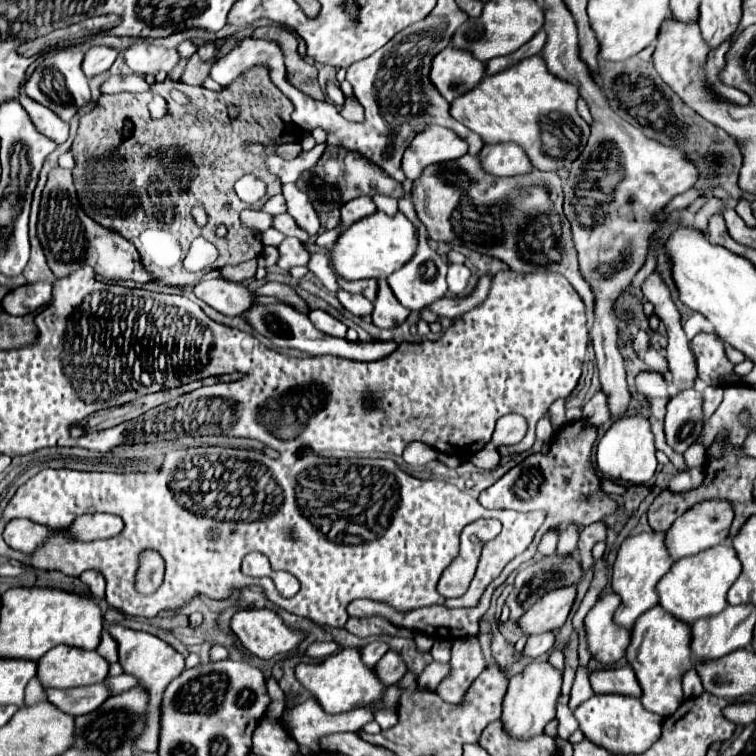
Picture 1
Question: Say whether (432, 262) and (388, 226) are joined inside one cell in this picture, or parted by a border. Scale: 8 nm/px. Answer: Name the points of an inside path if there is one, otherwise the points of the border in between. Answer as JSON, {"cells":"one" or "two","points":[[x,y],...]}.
{"cells":"two","points":[[387,280],[394,271],[401,269],[402,265],[410,261],[416,252],[418,244],[415,225],[410,223],[410,220],[402,212],[399,212]]}

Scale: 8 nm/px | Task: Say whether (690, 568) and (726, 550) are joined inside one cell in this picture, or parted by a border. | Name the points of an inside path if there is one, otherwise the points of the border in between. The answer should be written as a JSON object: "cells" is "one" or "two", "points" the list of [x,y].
{"cells":"one","points":[[708,558]]}

